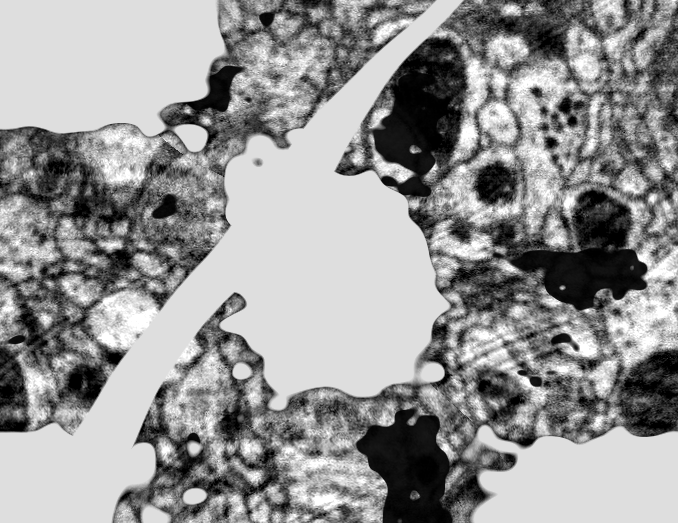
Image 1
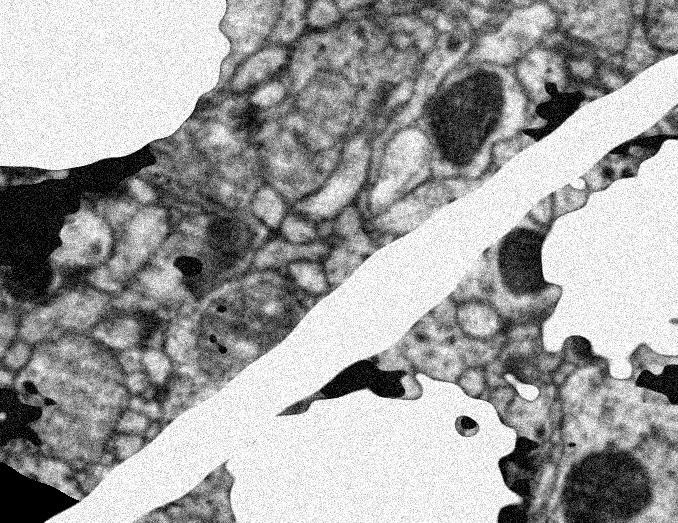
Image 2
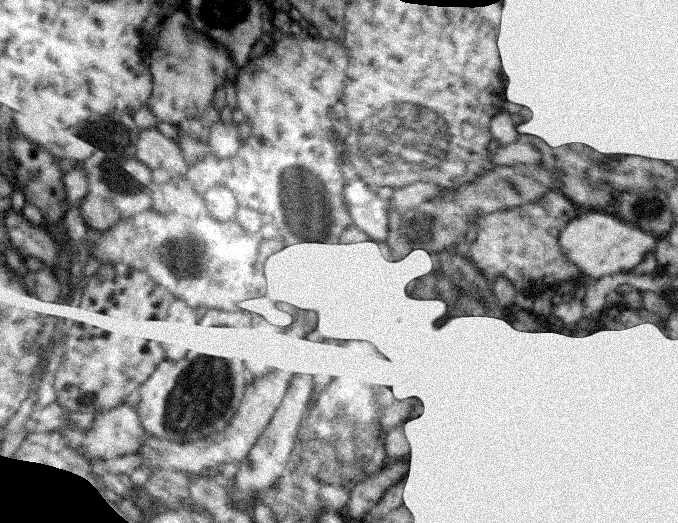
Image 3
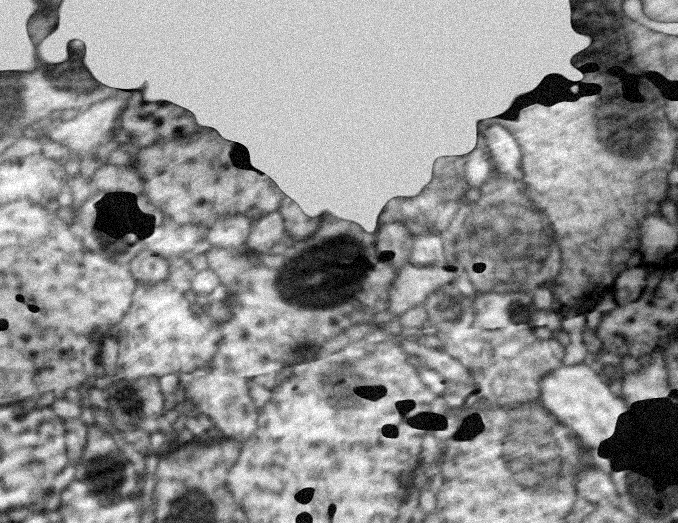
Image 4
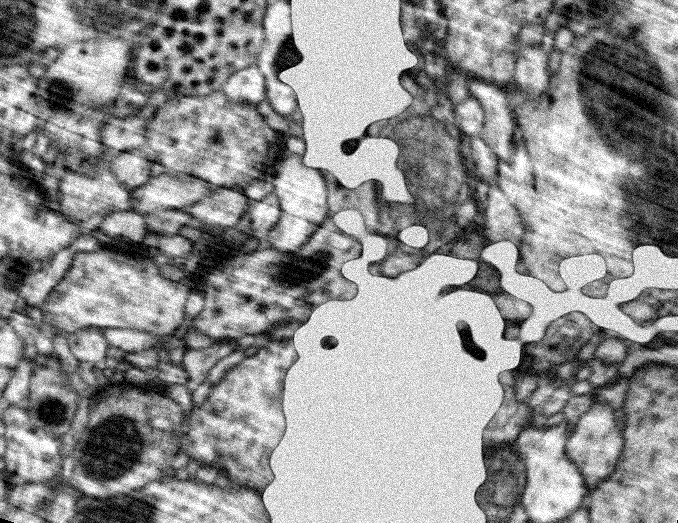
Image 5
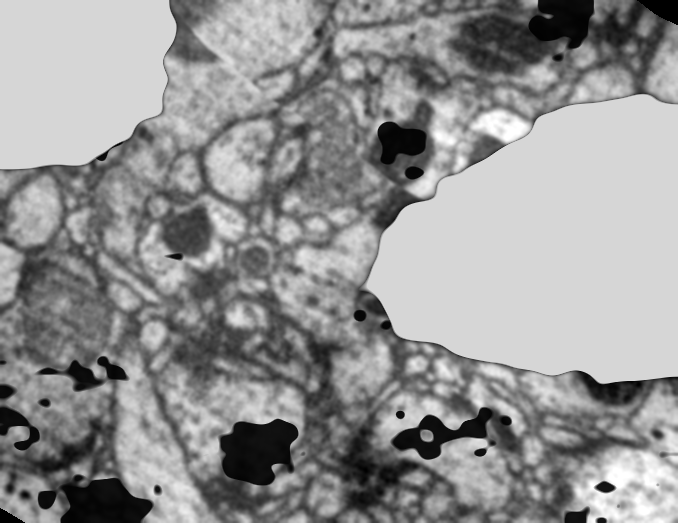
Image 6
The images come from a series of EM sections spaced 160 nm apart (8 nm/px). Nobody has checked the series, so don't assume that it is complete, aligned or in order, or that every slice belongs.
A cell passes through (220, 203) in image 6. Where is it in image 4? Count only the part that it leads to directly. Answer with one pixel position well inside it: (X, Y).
(507, 359)

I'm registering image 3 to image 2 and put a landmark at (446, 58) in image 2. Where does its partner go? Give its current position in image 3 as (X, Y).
(206, 469)

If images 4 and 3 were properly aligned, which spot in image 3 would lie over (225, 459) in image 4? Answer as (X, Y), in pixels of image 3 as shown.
(332, 19)

